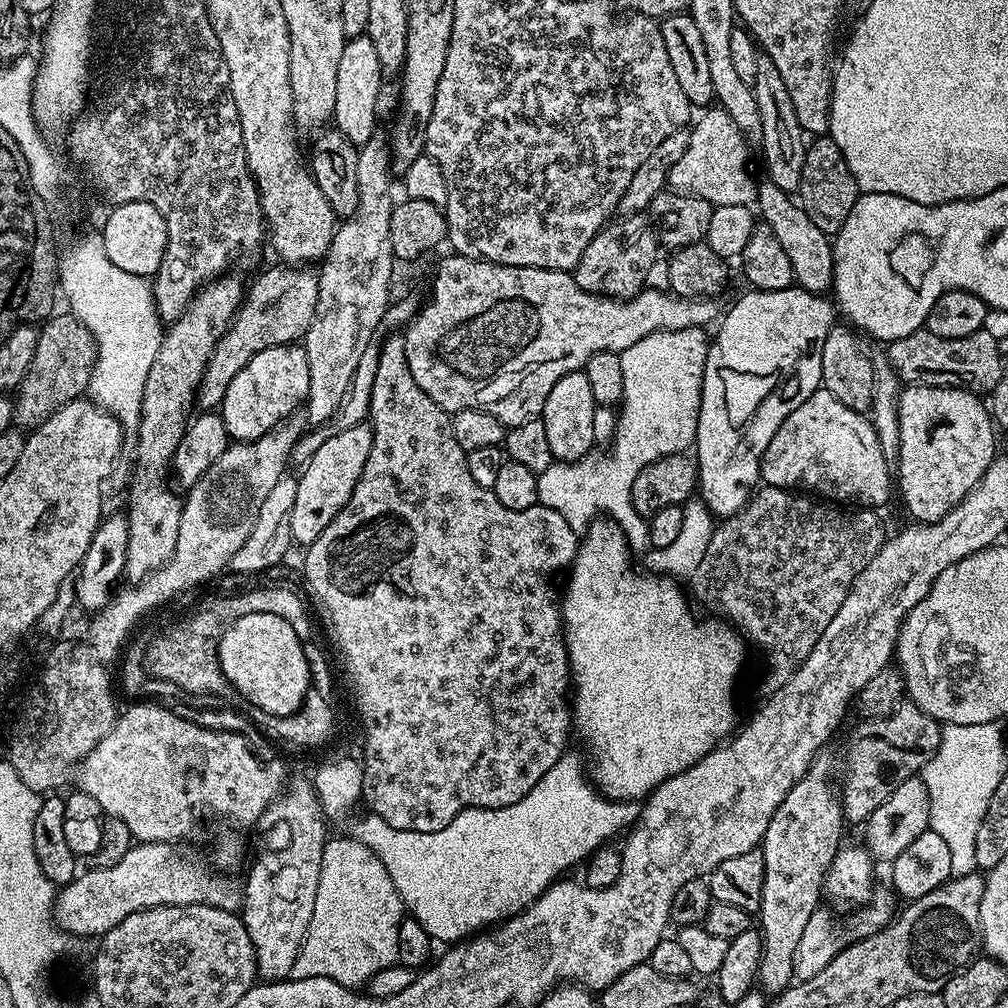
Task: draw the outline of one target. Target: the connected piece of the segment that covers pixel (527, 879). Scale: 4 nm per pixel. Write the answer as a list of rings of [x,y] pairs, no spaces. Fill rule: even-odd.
[[[565,754],[560,757],[557,764],[550,766],[550,770],[546,770],[546,774],[542,774],[538,786],[534,786],[534,790],[530,790],[530,794],[526,794],[518,802],[514,802],[505,808],[468,808],[465,812],[459,812],[445,828],[437,832],[398,830],[394,826],[379,820],[377,816],[368,814],[365,815],[365,820],[357,822],[356,832],[354,832],[355,839],[364,843],[382,862],[382,866],[386,866],[386,874],[390,874],[390,882],[394,882],[394,886],[402,898],[405,909],[410,913],[411,919],[418,921],[422,926],[422,930],[426,930],[426,934],[431,936],[433,941],[463,941],[481,930],[487,929],[489,926],[499,925],[507,920],[509,916],[517,916],[519,912],[529,908],[550,885],[557,883],[560,877],[568,873],[566,871],[574,867],[575,864],[578,866],[587,861],[588,857],[596,849],[611,841],[608,840],[611,836],[618,835],[620,831],[623,833],[625,830],[631,829],[632,825],[639,821],[641,805],[630,800],[610,800],[607,796],[600,795],[599,791],[586,779],[586,764],[583,759],[581,760],[576,756],[571,756],[571,754]]]

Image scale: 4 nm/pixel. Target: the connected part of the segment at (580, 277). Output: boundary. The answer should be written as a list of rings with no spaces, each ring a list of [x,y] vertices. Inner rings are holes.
[[[647,215],[613,219],[605,223],[590,246],[582,250],[582,258],[578,258],[574,269],[578,286],[582,286],[582,290],[587,292],[597,292],[600,296],[629,300],[631,296],[643,292],[649,283],[648,271],[656,264],[656,248],[658,249],[658,232]]]

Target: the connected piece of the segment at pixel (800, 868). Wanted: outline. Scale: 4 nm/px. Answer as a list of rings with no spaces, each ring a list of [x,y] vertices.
[[[817,758],[790,794],[786,794],[782,806],[774,810],[774,818],[770,818],[762,841],[764,877],[758,909],[762,954],[758,984],[765,993],[779,994],[793,983],[794,950],[798,950],[798,941],[802,930],[806,930],[806,922],[810,922],[810,914],[821,907],[824,880],[828,877],[828,867],[841,850],[844,828],[844,806],[837,781],[836,784],[832,781],[832,764]]]

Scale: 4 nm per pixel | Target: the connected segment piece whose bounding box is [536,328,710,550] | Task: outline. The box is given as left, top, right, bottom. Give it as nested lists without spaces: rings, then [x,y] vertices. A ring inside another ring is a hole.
[[[704,328],[655,332],[620,353],[624,397],[618,405],[616,432],[607,445],[608,452],[593,450],[581,460],[553,462],[549,468],[542,470],[536,477],[539,504],[550,510],[558,510],[558,514],[562,514],[562,518],[566,518],[568,525],[578,534],[603,514],[622,529],[629,549],[644,550],[649,547],[648,521],[638,514],[638,510],[634,510],[632,501],[634,478],[638,478],[638,474],[642,474],[650,462],[658,462],[658,458],[666,458],[675,452],[687,453],[695,445],[704,367],[710,343],[709,333],[706,333]]]

